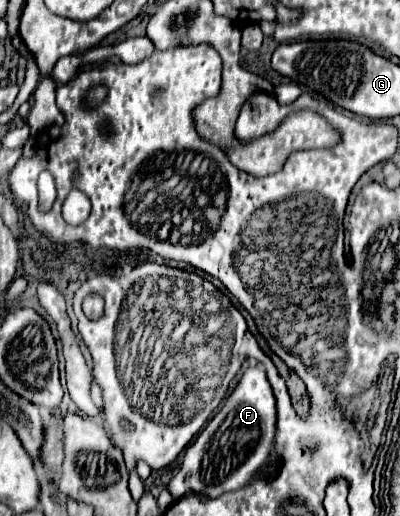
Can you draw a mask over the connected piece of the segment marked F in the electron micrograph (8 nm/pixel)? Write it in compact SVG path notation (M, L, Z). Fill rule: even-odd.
M248 368L234 392L212 416L198 438L186 448L184 462L178 476L166 486L174 500L178 500L186 490L194 490L208 498L220 496L224 492L238 490L244 486L252 474L266 462L272 452L276 432L276 404L266 372L258 368Z

